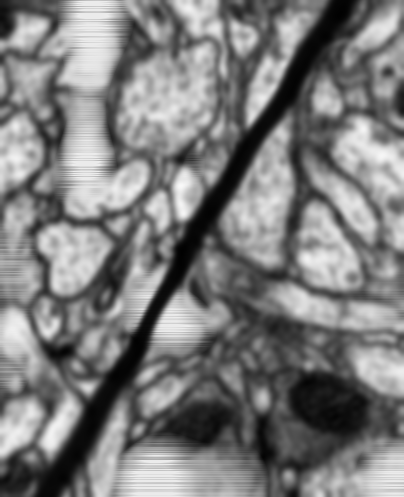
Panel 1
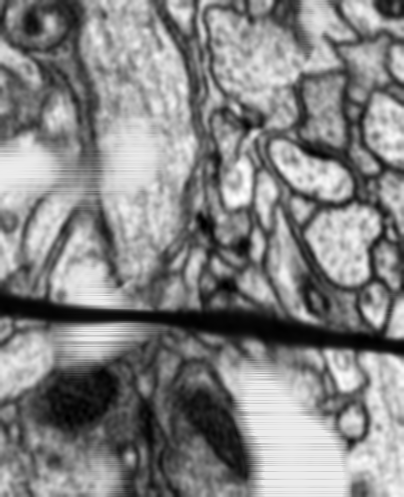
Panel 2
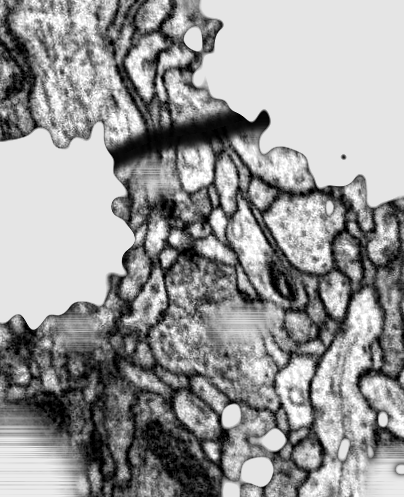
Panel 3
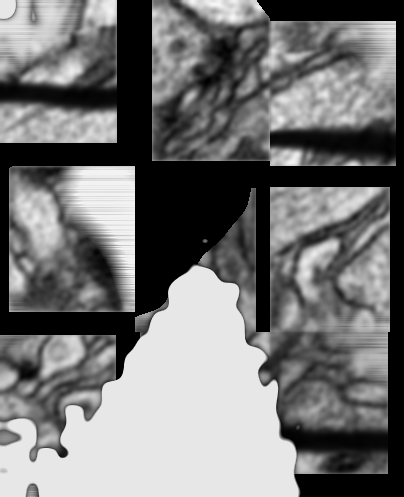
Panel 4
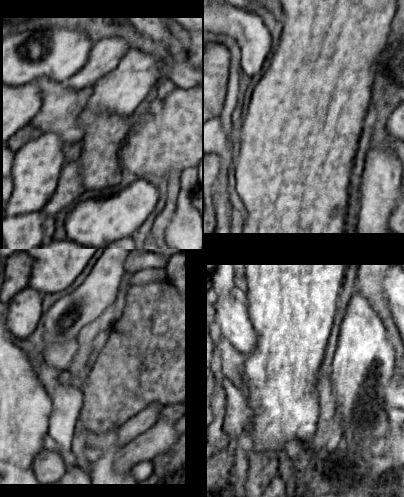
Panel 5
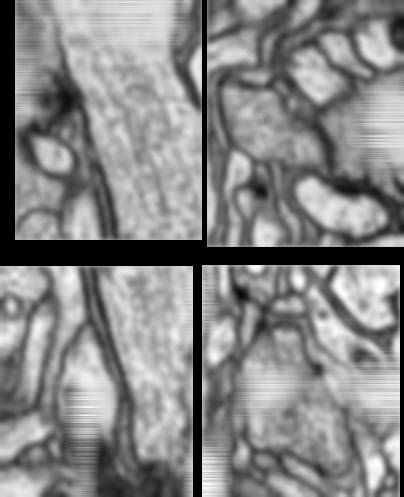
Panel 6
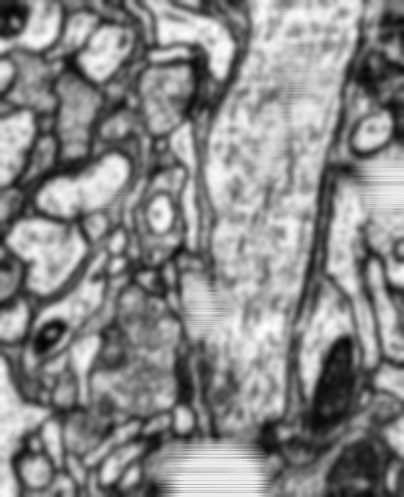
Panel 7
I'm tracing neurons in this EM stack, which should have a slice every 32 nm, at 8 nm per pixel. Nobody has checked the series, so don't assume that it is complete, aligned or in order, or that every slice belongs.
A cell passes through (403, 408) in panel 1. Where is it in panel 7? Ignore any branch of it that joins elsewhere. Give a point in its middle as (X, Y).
(394, 466)

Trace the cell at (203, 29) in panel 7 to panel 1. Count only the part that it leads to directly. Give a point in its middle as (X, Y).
(244, 39)

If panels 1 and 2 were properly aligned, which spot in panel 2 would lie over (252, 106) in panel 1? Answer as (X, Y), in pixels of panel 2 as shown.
(180, 75)

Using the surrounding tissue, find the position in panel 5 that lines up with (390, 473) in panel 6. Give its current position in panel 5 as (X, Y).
(47, 433)

